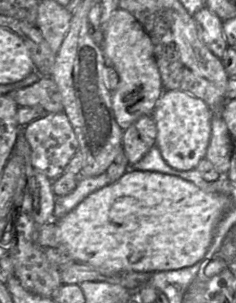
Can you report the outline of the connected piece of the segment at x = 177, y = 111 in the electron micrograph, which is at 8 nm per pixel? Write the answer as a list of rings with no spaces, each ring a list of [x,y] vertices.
[[[164,90],[156,103],[153,117],[157,128],[156,146],[166,163],[180,171],[195,169],[206,156],[211,137],[213,114],[200,98],[180,90]]]

